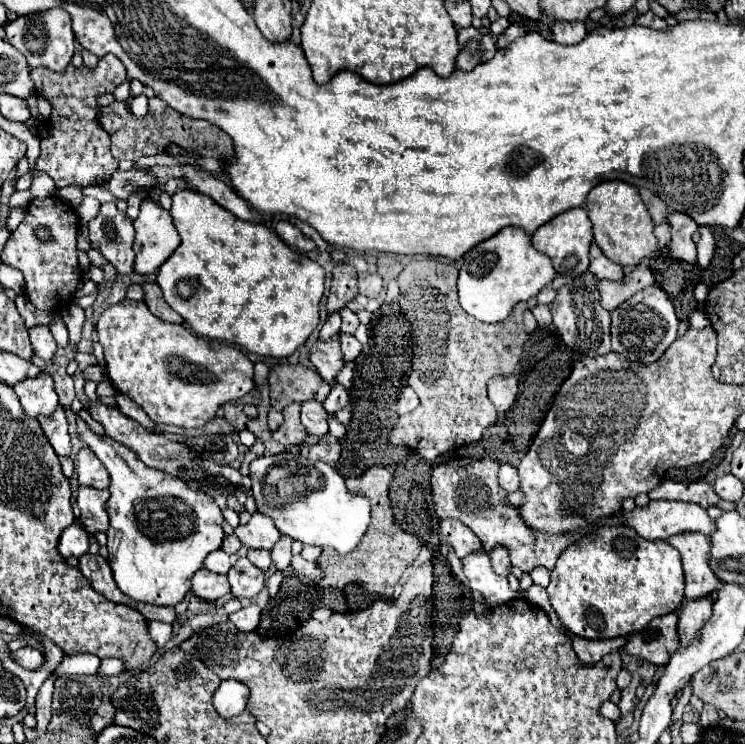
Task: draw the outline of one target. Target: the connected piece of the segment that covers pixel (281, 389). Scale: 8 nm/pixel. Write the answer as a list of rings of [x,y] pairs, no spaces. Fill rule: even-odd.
[[[276,362],[270,368],[268,376],[270,398],[276,410],[292,402],[308,402],[318,400],[324,402],[330,394],[330,384],[320,378],[320,374],[304,364],[282,364]]]

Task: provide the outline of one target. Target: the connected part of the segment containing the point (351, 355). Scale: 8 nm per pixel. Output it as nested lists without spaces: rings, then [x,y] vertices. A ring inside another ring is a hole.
[[[340,334],[340,348],[342,348],[342,354],[344,354],[344,360],[354,360],[358,354],[360,354],[360,348],[362,344],[350,336],[350,334]]]

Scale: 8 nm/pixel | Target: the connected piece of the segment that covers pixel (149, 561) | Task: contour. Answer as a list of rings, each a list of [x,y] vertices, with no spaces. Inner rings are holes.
[[[76,418],[76,434],[78,438],[100,458],[100,462],[110,472],[110,498],[106,502],[106,510],[110,516],[110,528],[108,528],[108,562],[114,572],[114,580],[118,588],[130,596],[136,602],[154,604],[154,606],[176,606],[182,602],[182,598],[192,590],[192,576],[198,568],[202,568],[204,558],[222,548],[224,532],[220,528],[224,516],[220,508],[216,506],[214,498],[190,490],[180,478],[168,476],[160,470],[148,468],[142,464],[142,460],[132,454],[122,444],[116,444],[114,440],[108,440],[106,436],[94,434],[88,424],[82,418]]]

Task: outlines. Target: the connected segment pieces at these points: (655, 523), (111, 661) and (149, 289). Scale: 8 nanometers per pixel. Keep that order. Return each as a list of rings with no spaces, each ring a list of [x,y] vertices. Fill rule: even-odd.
[[[650,500],[648,506],[640,508],[636,506],[632,512],[626,512],[624,518],[628,520],[628,526],[632,526],[642,538],[646,540],[666,540],[674,534],[684,532],[700,532],[704,536],[712,536],[716,532],[716,520],[708,516],[708,512],[694,502],[676,502],[676,500]]]
[[[115,658],[103,659],[98,671],[98,675],[114,676],[124,671],[124,663]]]
[[[146,282],[146,284],[142,284],[142,288],[144,288],[144,302],[148,304],[148,308],[150,308],[152,314],[156,314],[158,318],[162,318],[162,320],[166,320],[166,322],[174,322],[174,324],[182,324],[182,322],[184,322],[184,318],[182,318],[180,314],[176,314],[176,312],[166,304],[166,300],[164,300],[162,290],[160,290],[158,284]]]

